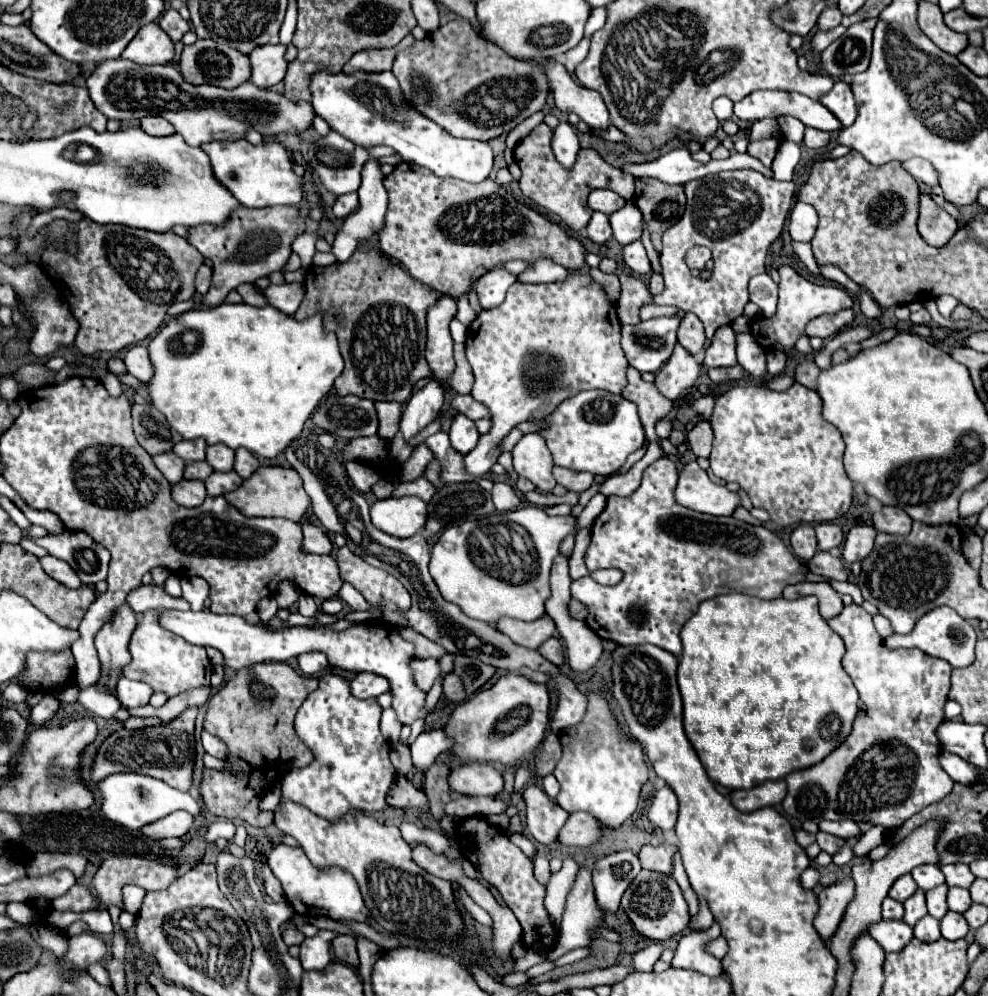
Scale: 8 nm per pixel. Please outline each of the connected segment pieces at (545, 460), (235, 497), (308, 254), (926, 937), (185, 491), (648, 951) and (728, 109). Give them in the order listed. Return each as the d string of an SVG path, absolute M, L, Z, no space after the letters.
M537 432L525 434L513 448L513 466L515 472L527 480L531 480L539 492L551 492L557 482L551 474L553 468L553 458L551 452L541 440Z
M261 466L255 476L243 480L243 484L225 494L225 500L235 506L243 516L281 516L295 522L301 522L307 508L311 506L309 496L303 490L303 482L295 468L281 468L281 466Z
M301 234L301 236L293 242L293 250L301 254L303 268L309 268L309 266L311 266L311 258L313 258L313 254L315 254L315 240L317 240L317 234Z
M923 916L923 920L919 920L913 928L913 934L917 940L921 942L935 942L941 938L941 930L939 930L939 922L933 916Z
M181 480L173 486L173 500L185 508L201 506L205 496L205 484L201 480Z
M653 942L653 944L649 944L647 948L643 948L643 950L639 950L639 952L633 954L631 966L633 966L637 972L651 972L651 970L653 970L653 964L659 960L661 952L663 952L663 946L661 946L659 942Z
M720 96L713 102L712 108L719 121L725 121L733 115L734 103L726 96Z

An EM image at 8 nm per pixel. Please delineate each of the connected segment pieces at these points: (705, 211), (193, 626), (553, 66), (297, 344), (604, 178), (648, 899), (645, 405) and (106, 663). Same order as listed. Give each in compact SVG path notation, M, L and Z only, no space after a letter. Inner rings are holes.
M743 168L687 182L685 194L687 208L683 218L663 234L665 290L653 296L653 302L693 312L703 322L709 344L719 326L731 324L743 314L749 302L747 284L753 276L765 272L767 250L783 230L785 216L795 204L797 186L795 182L777 182L757 170ZM693 246L707 246L713 252L713 272L707 280L695 278L685 262L685 254Z
M161 610L159 612L159 624L173 634L185 638L191 644L199 646L213 646L223 652L225 666L231 666L235 670L253 666L257 662L283 662L293 656L299 656L303 652L319 650L327 654L329 664L351 670L351 672L375 672L381 676L387 676L391 682L393 692L393 708L399 716L401 724L413 724L417 718L425 716L423 702L425 692L421 692L415 682L413 674L409 670L409 660L413 658L413 644L405 642L399 636L397 626L381 626L381 624L367 624L367 626L353 626L341 632L335 630L319 630L319 628L307 628L307 626L289 626L283 632L267 632L261 624L253 626L247 624L239 616L231 614L213 614L209 610L201 612L181 612L181 610Z
M547 60L547 78L555 94L555 106L561 112L577 114L591 130L607 130L611 126L609 112L599 92L575 84L561 62Z
M243 302L221 304L213 310L189 310L169 320L149 340L147 350L155 368L147 390L153 406L167 418L173 430L177 430L185 440L205 438L209 446L225 444L233 450L243 446L251 454L263 458L275 458L301 434L305 420L331 390L333 380L343 370L337 336L323 330L321 316L297 322L293 316L287 316L273 306L255 308ZM185 330L193 330L199 336L197 348L193 354L175 354L171 342L179 340Z
M539 124L537 128L533 128L529 132L527 138L523 138L517 146L515 146L515 160L523 172L519 184L521 184L521 192L531 198L535 204L547 208L549 212L557 214L571 230L579 232L581 228L587 226L589 218L591 218L591 210L587 208L587 196L591 190L595 188L609 188L613 192L617 192L621 198L631 200L633 198L633 176L621 172L619 168L607 164L595 150L587 148L579 152L577 164L571 170L565 170L559 166L559 162L553 156L551 150L551 128L547 124Z
M641 870L639 876L633 880L633 884L627 888L621 900L621 908L629 916L635 930L649 940L673 938L675 934L683 932L683 928L687 926L687 920L691 918L687 910L687 902L677 882L671 876L663 876L663 874L647 872L647 870Z
M629 368L627 370L627 380L629 380L629 384L625 386L623 396L627 400L631 400L631 402L637 404L639 416L641 416L641 424L643 424L643 430L645 430L647 440L649 442L657 442L661 446L661 450L667 452L667 454L677 454L675 448L667 440L661 440L655 434L657 420L665 418L673 410L673 400L669 400L661 392L657 392L655 384L643 382L641 380L641 374L635 368Z
M127 604L115 612L115 620L105 624L95 636L95 648L101 662L101 676L97 680L97 690L103 694L111 694L115 690L117 680L123 676L123 668L131 662L129 656L129 640L133 630L137 628L137 614L127 608Z

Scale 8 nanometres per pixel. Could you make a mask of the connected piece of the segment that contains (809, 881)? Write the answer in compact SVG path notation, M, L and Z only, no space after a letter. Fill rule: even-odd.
M810 866L801 874L801 883L804 888L813 889L819 882L820 874L815 867Z

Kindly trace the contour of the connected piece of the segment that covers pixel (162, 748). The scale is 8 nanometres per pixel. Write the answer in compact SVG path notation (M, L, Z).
M189 708L173 722L169 722L169 726L143 728L133 732L123 728L113 732L109 738L103 740L101 748L97 750L91 768L91 780L99 782L115 772L139 772L159 778L181 792L187 792L191 786L191 770L195 760L195 738L193 738L195 716L197 716L197 708Z

